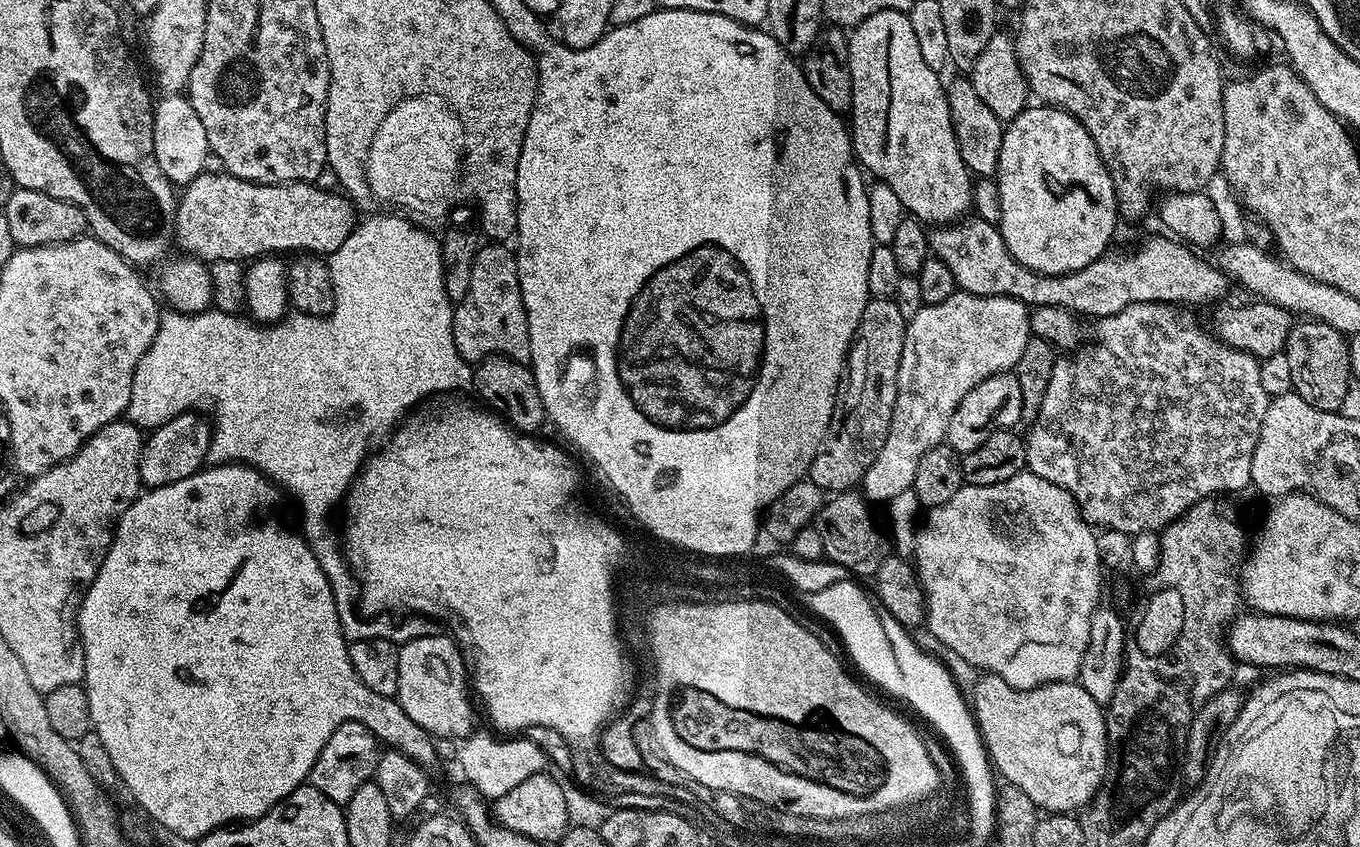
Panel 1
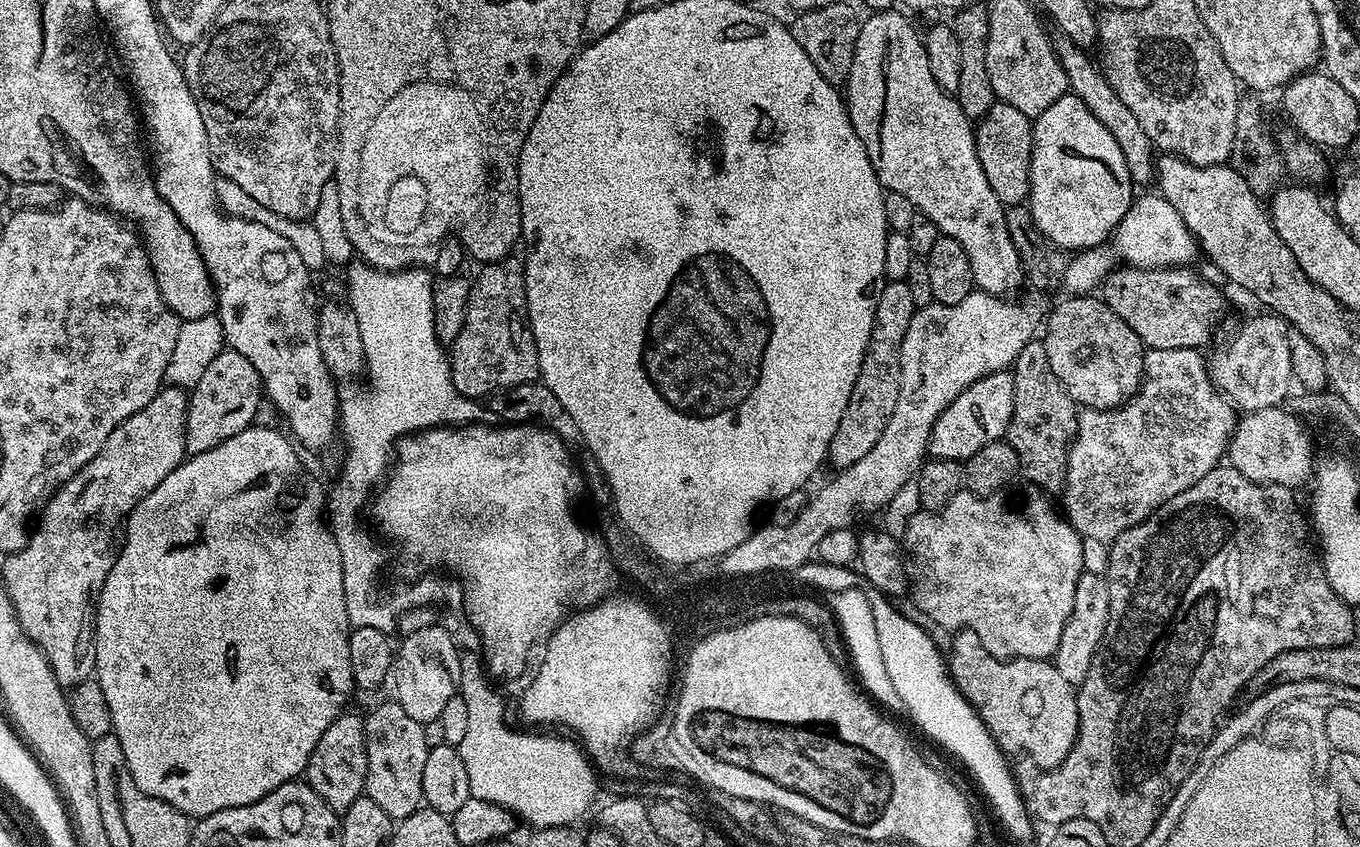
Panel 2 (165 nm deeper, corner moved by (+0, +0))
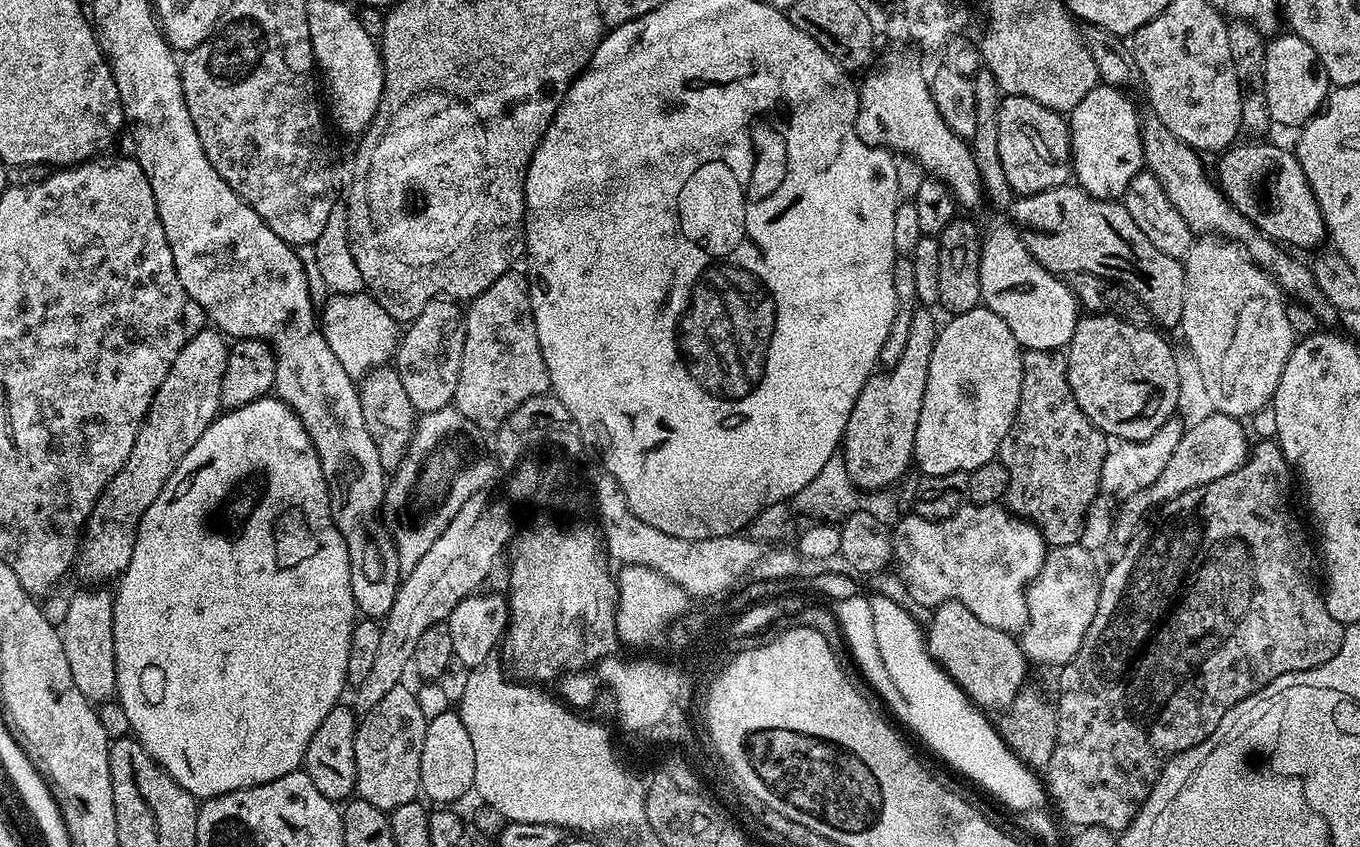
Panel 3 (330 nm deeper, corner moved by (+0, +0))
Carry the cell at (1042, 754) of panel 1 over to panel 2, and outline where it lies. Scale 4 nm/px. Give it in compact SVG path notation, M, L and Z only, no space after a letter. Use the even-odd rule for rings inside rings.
M961 628L952 637L952 649L946 654L946 663L952 683L964 695L965 702L975 710L1001 752L1026 755L1041 770L1056 768L1066 754L1070 754L1080 725L1076 688L1066 682L1062 674L1058 674L1051 659L1027 660L1019 656L1016 660L1000 660L997 656L991 656L986 646L982 646L982 638L978 638L974 630Z

